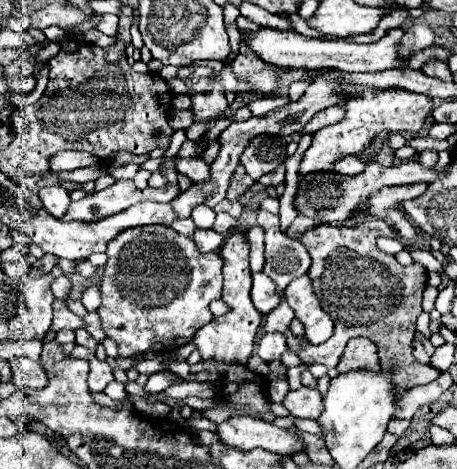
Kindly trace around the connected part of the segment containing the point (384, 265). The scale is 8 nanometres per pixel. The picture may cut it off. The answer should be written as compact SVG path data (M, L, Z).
M366 219L356 227L318 225L302 235L300 241L312 257L308 275L314 283L314 291L322 301L322 309L336 323L334 335L328 341L298 351L302 363L322 363L334 369L350 339L368 337L378 347L380 369L394 371L392 383L398 389L410 389L438 379L440 371L436 367L422 365L412 355L412 339L416 333L416 319L422 311L422 291L426 289L428 271L418 263L404 267L394 255L380 251L376 245L378 237L396 235L394 227L382 219Z

